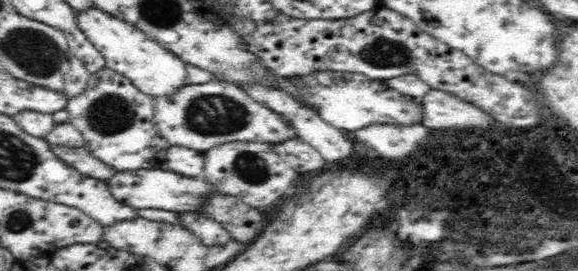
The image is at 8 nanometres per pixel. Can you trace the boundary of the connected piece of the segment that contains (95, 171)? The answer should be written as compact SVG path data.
M51 145L53 154L57 155L67 165L71 165L75 170L81 174L95 178L97 180L107 181L109 177L113 179L113 175L117 170L99 162L89 151L83 147L70 148L59 145Z

